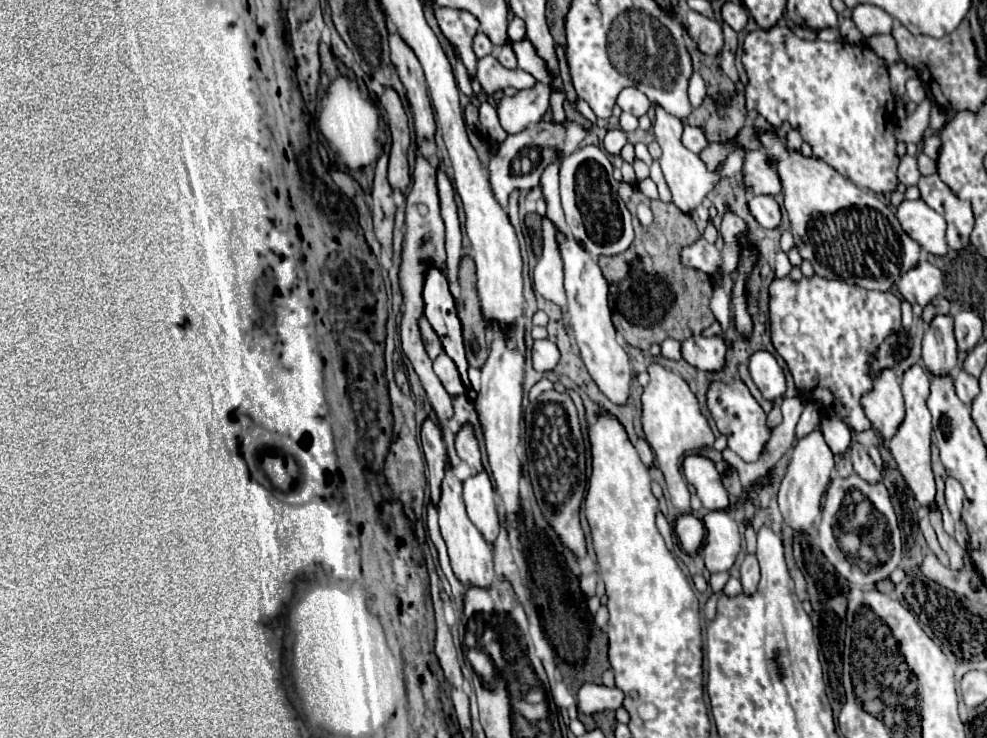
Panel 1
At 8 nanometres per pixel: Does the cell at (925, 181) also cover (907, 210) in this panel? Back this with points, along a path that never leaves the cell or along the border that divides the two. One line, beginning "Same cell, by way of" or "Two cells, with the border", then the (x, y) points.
Two cells, with the border (921, 198), (926, 205), (932, 207), (934, 211), (937, 211), (944, 217), (947, 223), (946, 241), (949, 250)

